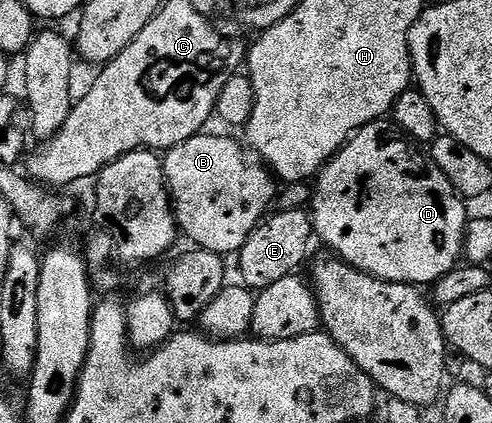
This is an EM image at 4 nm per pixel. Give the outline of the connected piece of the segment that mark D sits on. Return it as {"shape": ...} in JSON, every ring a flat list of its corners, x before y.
{"shape":[[368,123,325,164,315,180,313,229,336,258,359,271,391,283,434,285,462,262,465,250,466,204,447,177,420,146,396,126]]}

